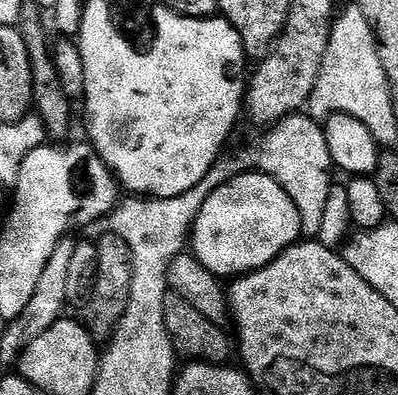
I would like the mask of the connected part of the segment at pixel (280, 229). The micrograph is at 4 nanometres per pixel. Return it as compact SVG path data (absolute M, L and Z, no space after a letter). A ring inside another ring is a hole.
M243 171L205 199L189 234L189 249L214 277L234 279L280 257L300 240L301 231L299 208L285 187L264 173Z

